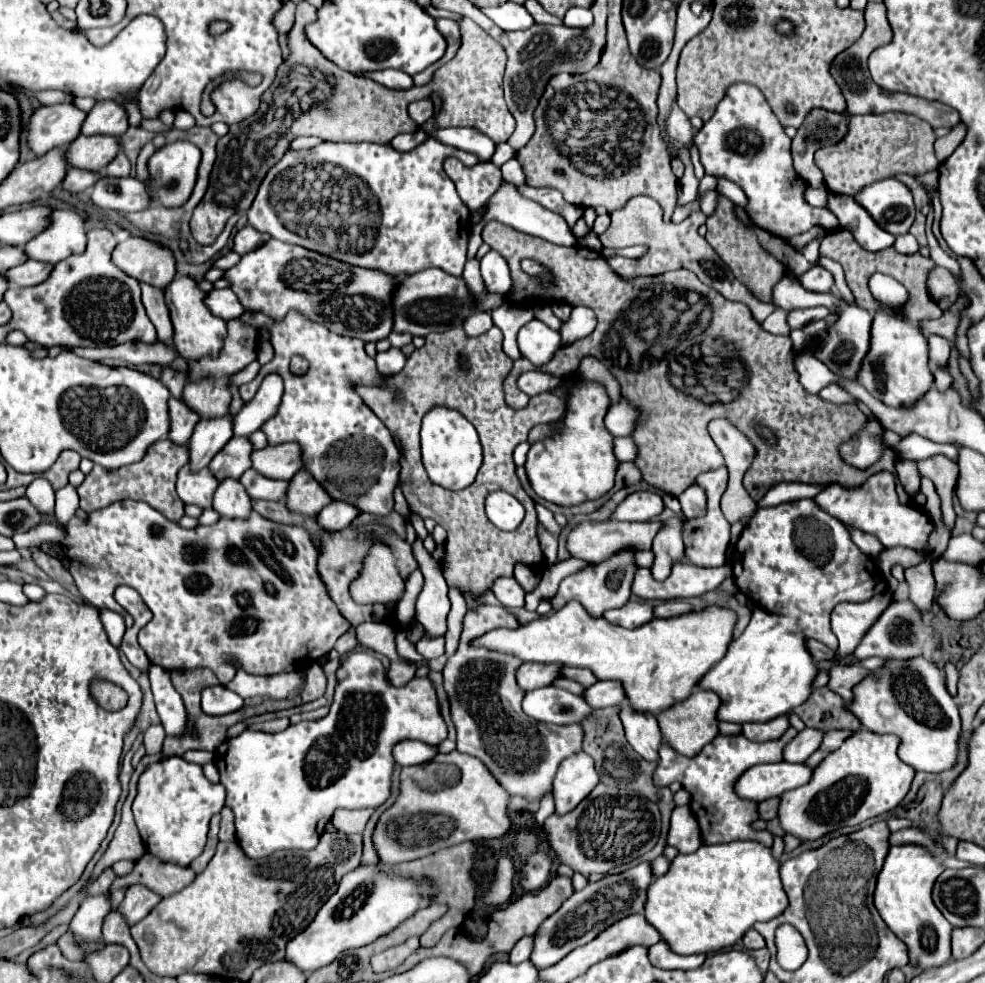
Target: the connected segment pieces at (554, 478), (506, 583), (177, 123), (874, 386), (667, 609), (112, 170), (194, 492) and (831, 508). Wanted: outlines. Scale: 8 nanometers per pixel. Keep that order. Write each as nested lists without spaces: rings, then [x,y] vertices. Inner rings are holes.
[[[539,370],[523,372],[517,378],[517,386],[530,397],[557,388],[563,388],[567,396],[567,412],[561,422],[563,432],[531,444],[527,456],[525,468],[537,496],[561,506],[575,506],[585,500],[605,496],[613,488],[615,472],[619,466],[619,460],[613,454],[615,438],[611,436],[611,432],[607,432],[603,424],[607,408],[611,406],[605,386],[599,382],[583,380],[577,374],[569,378],[559,378],[559,376],[547,376],[545,372]]]
[[[501,576],[491,586],[493,594],[505,608],[523,608],[525,606],[525,592],[521,584],[513,576]]]
[[[177,110],[175,112],[175,120],[173,126],[180,130],[188,130],[195,125],[195,119],[189,112],[185,110]]]
[[[871,276],[869,292],[883,306],[873,316],[871,324],[871,348],[863,358],[859,368],[857,382],[867,388],[873,398],[879,398],[883,404],[899,408],[911,406],[915,400],[923,396],[933,386],[933,374],[929,370],[929,354],[927,354],[927,338],[919,324],[907,322],[903,316],[903,304],[907,304],[909,294],[903,284],[895,282],[889,276]]]
[[[669,600],[669,602],[661,602],[661,604],[655,604],[653,606],[653,612],[655,612],[655,618],[671,618],[671,616],[681,616],[681,614],[687,614],[687,612],[693,612],[695,608],[687,602],[681,602],[681,600]]]
[[[119,154],[119,156],[105,168],[105,174],[119,178],[119,176],[129,176],[129,170],[131,170],[131,166],[129,166],[127,156],[125,156],[125,154]]]
[[[185,464],[177,474],[177,494],[185,504],[199,504],[203,508],[209,508],[217,484],[219,482],[209,468],[191,472],[191,468]]]
[[[889,472],[873,474],[863,486],[855,490],[845,490],[839,484],[829,484],[815,496],[815,502],[819,508],[823,508],[827,514],[841,520],[843,524],[877,536],[885,548],[905,546],[913,550],[923,550],[933,530],[933,524],[923,508],[913,508],[913,504],[903,506],[897,502],[893,474]]]

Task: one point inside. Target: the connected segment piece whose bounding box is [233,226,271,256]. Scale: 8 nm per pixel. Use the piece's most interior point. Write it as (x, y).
(247, 239)

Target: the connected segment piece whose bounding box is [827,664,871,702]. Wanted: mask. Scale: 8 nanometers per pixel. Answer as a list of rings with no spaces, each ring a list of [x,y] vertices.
[[[833,666],[831,674],[829,674],[829,688],[833,692],[837,692],[839,696],[843,696],[847,702],[851,702],[853,696],[853,688],[855,684],[859,684],[859,680],[863,680],[865,676],[871,676],[871,670],[863,668],[863,666]]]

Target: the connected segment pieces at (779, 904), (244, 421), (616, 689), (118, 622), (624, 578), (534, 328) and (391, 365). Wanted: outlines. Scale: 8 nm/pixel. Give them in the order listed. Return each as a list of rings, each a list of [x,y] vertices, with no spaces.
[[[729,842],[729,844],[717,844],[717,846],[699,846],[693,854],[679,854],[665,876],[659,876],[653,880],[649,892],[647,892],[647,904],[643,916],[649,924],[653,924],[663,940],[671,946],[671,950],[679,954],[709,954],[717,952],[721,948],[729,948],[737,944],[749,928],[753,928],[755,922],[767,922],[789,906],[787,894],[781,886],[779,878],[779,866],[781,862],[773,858],[771,848],[763,846],[759,842]]]
[[[269,374],[261,388],[257,390],[255,398],[243,406],[243,410],[235,416],[233,432],[235,436],[251,436],[259,430],[271,416],[275,416],[283,396],[283,380],[277,374]]]
[[[601,680],[585,690],[585,700],[593,708],[605,708],[611,704],[623,704],[627,698],[623,696],[623,684],[619,684],[619,680]]]
[[[101,610],[101,622],[103,622],[103,628],[109,636],[109,642],[119,648],[121,644],[121,638],[125,634],[125,620],[121,614],[113,612],[113,610]]]
[[[625,548],[619,550],[619,554],[613,554],[611,558],[597,562],[597,564],[589,564],[587,568],[565,576],[559,584],[559,592],[557,596],[551,600],[553,610],[559,610],[561,606],[565,606],[569,600],[577,600],[583,604],[583,608],[591,614],[591,616],[603,616],[605,610],[613,610],[613,608],[621,608],[627,604],[629,596],[631,596],[631,584],[633,584],[633,576],[637,572],[637,564],[635,564],[635,550]]]
[[[533,320],[519,330],[519,350],[535,366],[543,366],[545,362],[549,362],[559,346],[561,346],[559,332],[551,330],[539,320]]]
[[[389,348],[387,352],[377,352],[375,356],[375,362],[377,362],[377,370],[381,374],[387,374],[387,376],[393,376],[399,372],[399,368],[405,366],[405,354],[399,350],[399,348]]]

